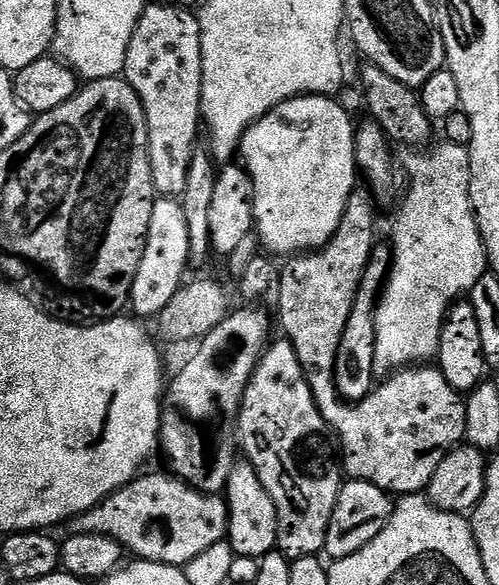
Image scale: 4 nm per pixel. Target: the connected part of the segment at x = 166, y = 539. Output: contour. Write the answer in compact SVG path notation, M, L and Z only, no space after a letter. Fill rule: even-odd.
M142 473L133 479L127 485L123 485L118 489L114 495L108 495L102 503L95 505L90 511L85 511L81 515L77 516L76 519L72 520L71 531L75 535L106 535L114 539L121 548L126 552L129 551L130 556L136 557L137 559L146 559L147 561L155 561L156 563L162 563L163 565L171 565L172 567L179 567L182 569L188 568L188 563L191 565L197 563L199 553L207 553L207 549L217 547L218 544L228 536L229 534L229 505L228 502L221 495L205 495L202 491L197 491L190 483L184 483L183 480L177 478L172 473L164 473L165 475L149 475L150 473Z

